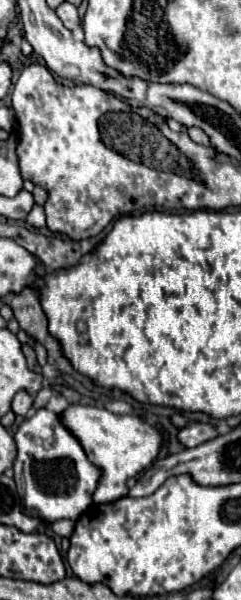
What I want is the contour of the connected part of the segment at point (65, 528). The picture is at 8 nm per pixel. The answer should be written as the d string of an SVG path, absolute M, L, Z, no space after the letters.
M57 520L57 522L51 524L51 530L53 530L55 534L59 534L59 536L67 536L67 538L71 536L73 528L75 528L75 522L71 522L71 520Z

